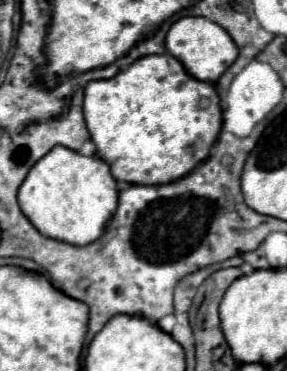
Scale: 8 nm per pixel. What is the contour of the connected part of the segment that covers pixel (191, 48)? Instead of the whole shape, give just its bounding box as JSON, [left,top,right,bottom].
[165,16,237,82]

